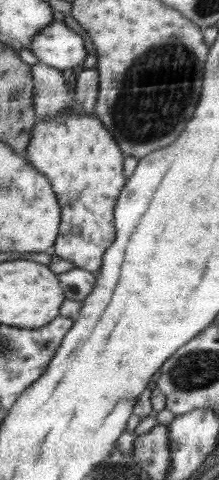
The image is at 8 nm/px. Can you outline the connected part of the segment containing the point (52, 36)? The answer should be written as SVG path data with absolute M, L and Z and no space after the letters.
M65 22L50 23L34 35L32 51L38 60L54 69L72 69L82 66L88 51L82 35L78 35Z

